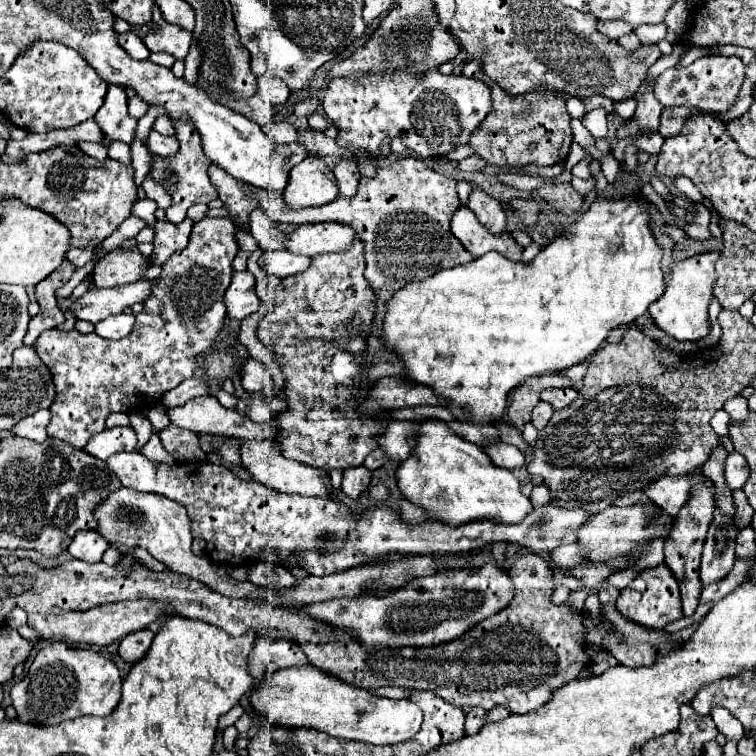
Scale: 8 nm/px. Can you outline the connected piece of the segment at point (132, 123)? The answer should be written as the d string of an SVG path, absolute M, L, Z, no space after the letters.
M108 86L108 96L96 114L96 122L104 132L104 146L108 146L108 142L112 140L120 140L126 144L132 142L136 132L136 118L128 114L128 96L124 86Z

